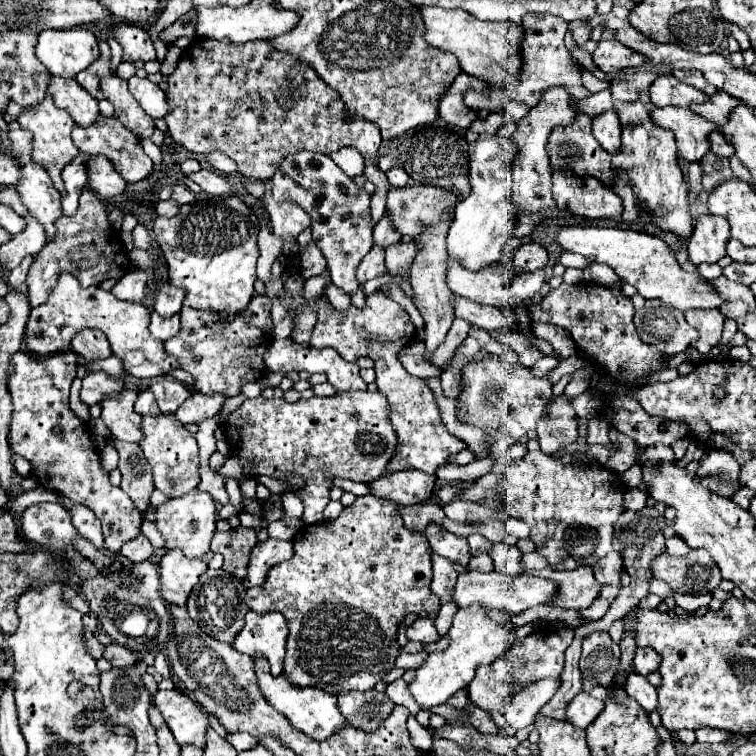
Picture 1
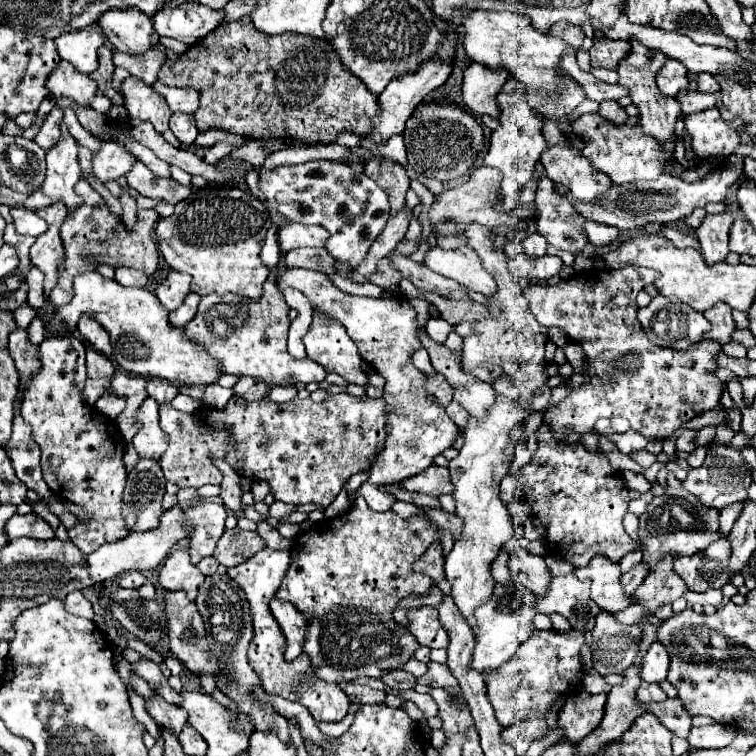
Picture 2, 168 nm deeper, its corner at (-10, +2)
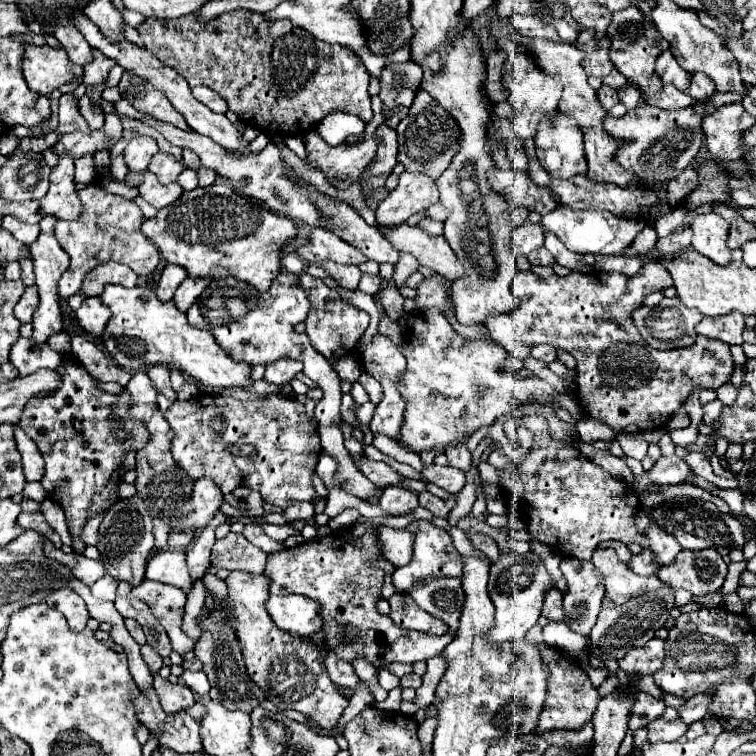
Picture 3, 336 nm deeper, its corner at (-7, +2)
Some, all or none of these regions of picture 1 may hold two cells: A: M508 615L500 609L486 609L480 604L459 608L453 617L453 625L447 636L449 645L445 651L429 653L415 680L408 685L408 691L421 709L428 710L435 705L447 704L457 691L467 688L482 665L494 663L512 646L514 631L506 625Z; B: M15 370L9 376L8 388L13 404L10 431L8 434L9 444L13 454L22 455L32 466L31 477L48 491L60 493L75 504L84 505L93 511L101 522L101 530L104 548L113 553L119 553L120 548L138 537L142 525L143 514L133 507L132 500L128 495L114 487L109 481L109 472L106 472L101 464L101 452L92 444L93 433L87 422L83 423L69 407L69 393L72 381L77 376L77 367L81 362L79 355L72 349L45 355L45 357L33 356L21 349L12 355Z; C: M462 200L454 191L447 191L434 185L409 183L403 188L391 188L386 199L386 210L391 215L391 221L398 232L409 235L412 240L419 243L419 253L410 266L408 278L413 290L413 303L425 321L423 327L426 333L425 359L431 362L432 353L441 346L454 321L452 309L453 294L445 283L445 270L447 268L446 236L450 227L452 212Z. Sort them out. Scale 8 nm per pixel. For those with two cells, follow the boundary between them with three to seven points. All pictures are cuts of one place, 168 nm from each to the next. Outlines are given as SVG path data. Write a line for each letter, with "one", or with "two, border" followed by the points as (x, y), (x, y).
A: one
B: one
C: two, border (450, 220), (432, 224), (415, 239)

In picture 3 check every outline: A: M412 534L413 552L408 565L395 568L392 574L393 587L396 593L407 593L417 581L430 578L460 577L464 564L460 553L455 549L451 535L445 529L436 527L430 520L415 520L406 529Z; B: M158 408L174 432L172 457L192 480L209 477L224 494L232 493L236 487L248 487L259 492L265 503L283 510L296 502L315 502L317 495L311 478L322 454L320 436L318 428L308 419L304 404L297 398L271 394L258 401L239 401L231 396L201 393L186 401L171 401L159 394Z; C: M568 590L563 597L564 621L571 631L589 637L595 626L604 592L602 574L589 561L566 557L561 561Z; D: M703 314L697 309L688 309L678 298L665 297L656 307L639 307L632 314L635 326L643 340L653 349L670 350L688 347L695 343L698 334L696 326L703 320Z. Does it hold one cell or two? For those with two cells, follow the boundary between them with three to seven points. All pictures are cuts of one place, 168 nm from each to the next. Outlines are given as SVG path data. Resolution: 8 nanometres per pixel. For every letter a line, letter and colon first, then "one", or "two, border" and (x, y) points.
A: one
B: one
C: one
D: one

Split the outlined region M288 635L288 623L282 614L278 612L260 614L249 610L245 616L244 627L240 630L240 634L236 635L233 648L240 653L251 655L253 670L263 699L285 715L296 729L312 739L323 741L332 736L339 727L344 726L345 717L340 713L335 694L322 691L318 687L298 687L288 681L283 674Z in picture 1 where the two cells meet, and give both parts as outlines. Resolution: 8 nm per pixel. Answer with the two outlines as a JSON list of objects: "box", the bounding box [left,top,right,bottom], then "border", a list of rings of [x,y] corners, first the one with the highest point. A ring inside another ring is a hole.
[{"box":[233,610,289,675],"border":[[[249,610],[244,627],[236,635],[233,648],[248,655],[263,655],[269,662],[271,675],[283,674],[289,627],[286,618],[278,612],[264,614]]]},{"box":[251,655,345,741],"border":[[[253,655],[251,659],[263,699],[282,715],[285,715],[296,729],[304,732],[308,737],[312,737],[312,739],[323,741],[323,739],[332,736],[339,727],[344,726],[345,717],[340,713],[335,694],[322,691],[318,687],[298,687],[288,681],[285,674],[280,674],[274,678],[271,675],[269,662],[263,655]]]}]

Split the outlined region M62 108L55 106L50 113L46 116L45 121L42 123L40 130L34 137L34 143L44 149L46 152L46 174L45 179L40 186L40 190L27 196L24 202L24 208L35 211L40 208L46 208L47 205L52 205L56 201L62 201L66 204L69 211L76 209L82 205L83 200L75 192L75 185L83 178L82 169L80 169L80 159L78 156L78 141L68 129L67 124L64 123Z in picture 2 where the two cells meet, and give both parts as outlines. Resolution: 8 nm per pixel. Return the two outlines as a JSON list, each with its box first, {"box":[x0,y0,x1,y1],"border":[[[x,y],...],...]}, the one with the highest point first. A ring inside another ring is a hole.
[{"box":[34,106,63,151],"border":[[[55,106],[48,113],[40,130],[36,133],[36,137],[34,137],[34,143],[44,149],[44,151],[50,150],[54,144],[58,143],[61,137],[60,122],[63,120],[62,111],[62,108]]]},{"box":[24,120,83,211],"border":[[[64,120],[60,122],[61,137],[58,140],[58,143],[54,144],[50,150],[46,152],[46,174],[45,179],[40,186],[40,190],[27,196],[24,202],[24,208],[35,211],[40,208],[46,208],[47,205],[52,205],[56,201],[62,201],[63,204],[66,204],[69,211],[76,209],[79,205],[82,205],[83,200],[75,192],[75,185],[81,181],[83,178],[82,169],[80,169],[80,159],[78,156],[78,141],[72,135],[67,124],[64,123]]]}]

